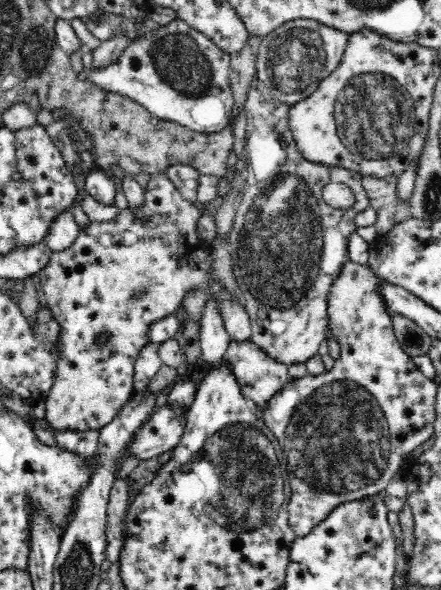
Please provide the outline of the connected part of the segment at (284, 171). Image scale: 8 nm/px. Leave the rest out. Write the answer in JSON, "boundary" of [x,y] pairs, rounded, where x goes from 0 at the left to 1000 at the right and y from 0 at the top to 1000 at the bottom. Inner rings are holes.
{"boundary":[[[583,129],[565,137],[551,176],[560,203],[553,244],[558,312],[533,347],[526,390],[515,405],[528,442],[533,498],[571,542],[569,573],[626,610],[655,620],[689,615],[721,597],[726,580],[744,573],[748,492],[780,449],[796,444],[789,403],[807,397],[814,385],[807,366],[837,347],[837,339],[821,312],[823,297],[812,290],[689,271],[655,219],[653,188],[660,178],[626,169]],[[748,308],[776,308],[796,319],[807,336],[798,351],[776,356],[735,342],[730,319]]]}

